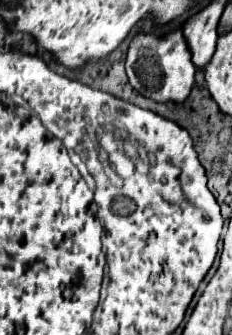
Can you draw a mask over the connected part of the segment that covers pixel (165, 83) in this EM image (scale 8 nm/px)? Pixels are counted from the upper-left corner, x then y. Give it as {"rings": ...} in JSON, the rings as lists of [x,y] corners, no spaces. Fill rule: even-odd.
{"rings":[[[174,29],[166,35],[136,33],[132,37],[128,47],[128,57],[126,57],[126,75],[130,85],[140,95],[160,103],[166,103],[166,101],[182,103],[194,85],[194,71],[196,67],[192,63],[192,53],[180,29]]]}

